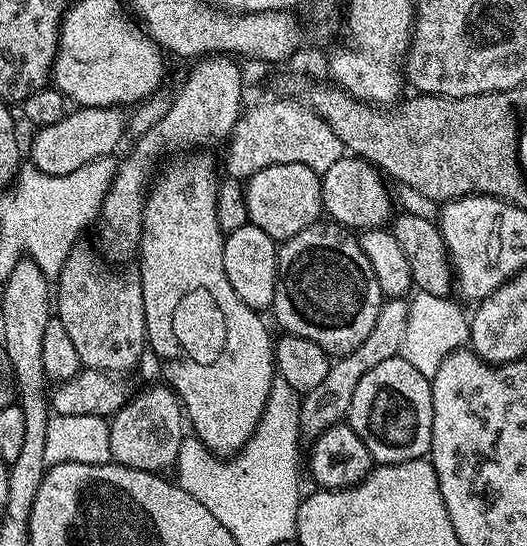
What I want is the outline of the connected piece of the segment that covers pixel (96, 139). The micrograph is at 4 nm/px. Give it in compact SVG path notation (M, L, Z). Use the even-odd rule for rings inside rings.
M78 107L71 110L56 125L39 127L33 132L34 144L28 147L28 155L33 166L44 173L67 175L93 159L117 152L118 142L126 131L125 110L116 107Z

